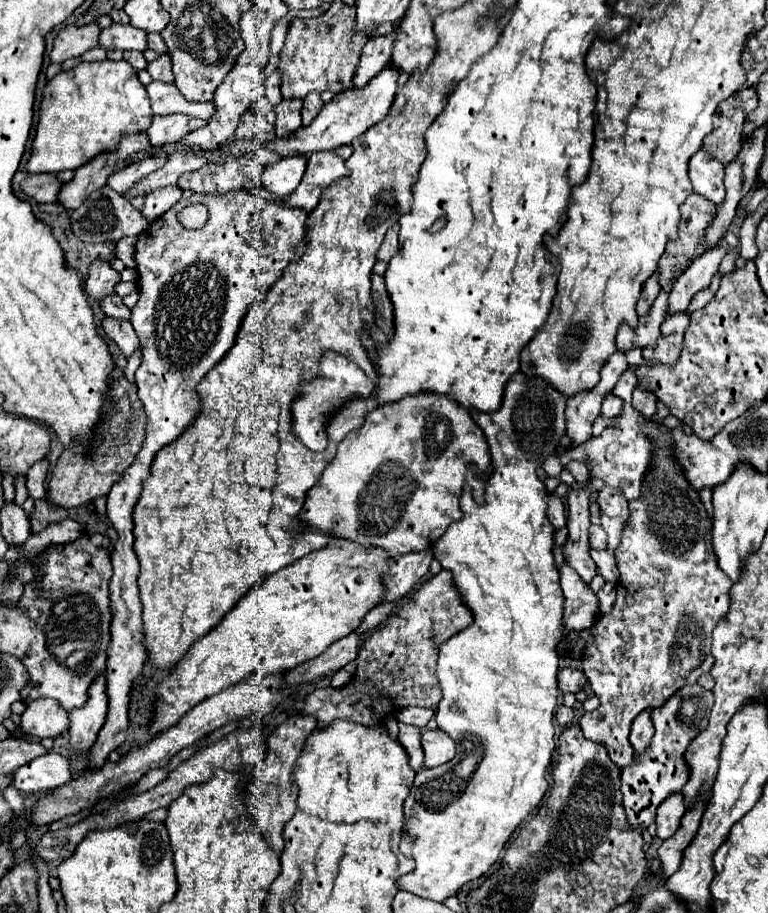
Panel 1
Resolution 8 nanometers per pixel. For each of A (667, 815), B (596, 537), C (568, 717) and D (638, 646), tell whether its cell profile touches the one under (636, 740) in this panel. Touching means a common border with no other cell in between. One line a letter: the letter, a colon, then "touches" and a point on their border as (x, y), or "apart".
A: apart
B: apart
C: apart
D: touches (631, 728)

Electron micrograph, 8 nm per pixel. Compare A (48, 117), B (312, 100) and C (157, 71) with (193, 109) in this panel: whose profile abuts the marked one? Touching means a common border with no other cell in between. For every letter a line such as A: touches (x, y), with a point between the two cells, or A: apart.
A: touches (149, 102)
B: apart
C: touches (162, 81)

